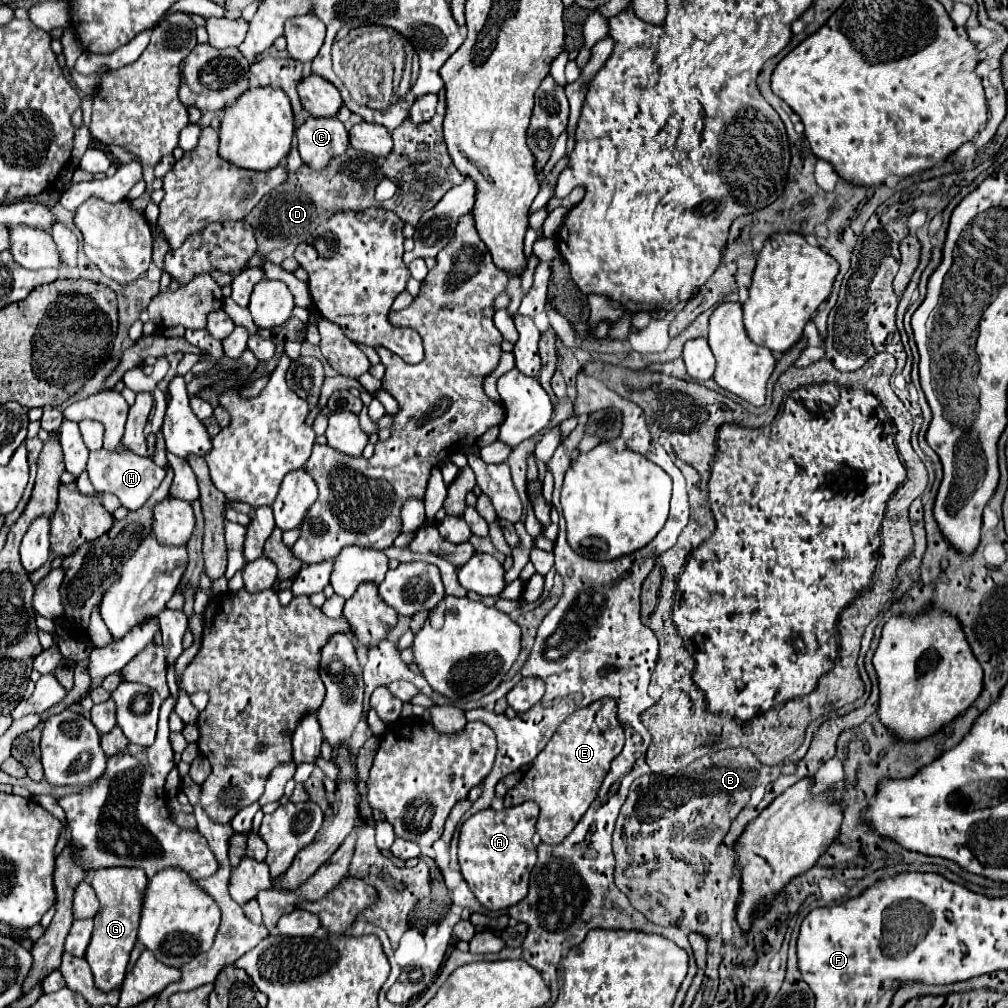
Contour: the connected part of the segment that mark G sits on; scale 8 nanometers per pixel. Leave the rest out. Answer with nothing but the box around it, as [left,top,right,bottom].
[85,867,147,991]

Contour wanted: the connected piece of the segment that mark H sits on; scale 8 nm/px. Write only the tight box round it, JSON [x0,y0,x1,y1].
[87,451,165,511]

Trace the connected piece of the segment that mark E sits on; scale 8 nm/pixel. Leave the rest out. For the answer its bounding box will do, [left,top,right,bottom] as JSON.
[505,699,625,843]

